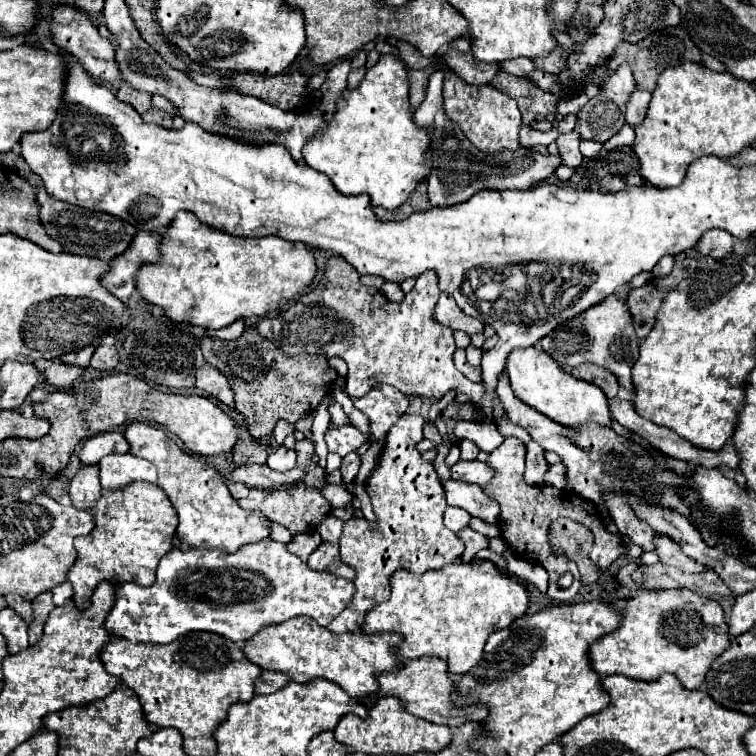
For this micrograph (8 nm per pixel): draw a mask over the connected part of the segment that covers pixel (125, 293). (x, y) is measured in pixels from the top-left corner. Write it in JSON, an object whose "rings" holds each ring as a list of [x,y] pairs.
{"rings":[[[138,231],[128,249],[110,261],[110,271],[104,275],[104,287],[128,303],[130,293],[136,289],[136,273],[144,263],[160,261],[160,233]]]}

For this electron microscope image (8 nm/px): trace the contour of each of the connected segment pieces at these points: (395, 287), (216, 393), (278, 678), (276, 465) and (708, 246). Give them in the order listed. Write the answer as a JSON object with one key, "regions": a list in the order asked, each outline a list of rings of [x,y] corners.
{"regions":[[[[386,281],[384,287],[382,287],[382,293],[384,293],[384,295],[386,295],[392,302],[399,303],[404,299],[404,292],[398,283],[390,283],[390,281]]],[[[202,365],[200,369],[196,369],[196,387],[206,391],[208,395],[212,395],[214,399],[222,401],[228,407],[234,407],[234,397],[232,397],[232,389],[228,385],[228,377],[214,369],[212,365]]],[[[262,671],[260,677],[256,679],[256,693],[262,693],[262,695],[276,693],[288,681],[290,679],[284,673],[280,673],[280,671]]],[[[280,445],[278,449],[274,449],[268,455],[266,465],[272,467],[272,469],[276,469],[276,471],[290,471],[290,469],[296,467],[296,451]]],[[[710,229],[706,231],[698,245],[696,245],[698,253],[702,255],[708,255],[708,257],[714,257],[714,259],[724,259],[728,253],[732,253],[734,249],[734,239],[730,233],[726,231],[720,231],[720,229]]]]}

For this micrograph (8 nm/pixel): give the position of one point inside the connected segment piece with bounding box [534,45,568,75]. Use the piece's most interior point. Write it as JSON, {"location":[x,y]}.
{"location":[555,62]}

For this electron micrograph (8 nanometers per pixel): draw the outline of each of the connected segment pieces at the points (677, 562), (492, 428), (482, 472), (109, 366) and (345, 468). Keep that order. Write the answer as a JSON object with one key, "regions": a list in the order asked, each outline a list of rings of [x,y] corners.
{"regions":[[[[656,535],[654,537],[654,545],[656,545],[656,553],[660,557],[660,563],[678,567],[684,573],[700,573],[700,571],[704,571],[704,565],[700,565],[694,559],[686,557],[682,553],[682,549],[678,549],[678,545],[674,541],[670,541],[668,537]]],[[[456,421],[454,425],[454,435],[458,439],[470,439],[474,441],[482,451],[492,453],[504,437],[496,429],[496,423],[476,423],[476,421]]],[[[458,461],[450,471],[452,471],[452,479],[476,483],[480,487],[486,487],[494,477],[494,469],[488,463],[480,463],[480,461]]],[[[100,345],[94,351],[92,361],[90,361],[90,367],[98,371],[112,371],[116,365],[118,365],[118,351],[116,347],[106,347],[106,345]]],[[[356,451],[348,453],[348,455],[342,459],[342,467],[340,467],[340,471],[342,471],[342,477],[344,477],[346,483],[352,483],[352,479],[356,477],[360,465],[362,465],[362,463],[360,463],[360,455],[358,455]]]]}

